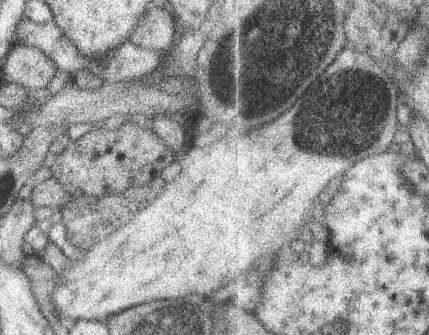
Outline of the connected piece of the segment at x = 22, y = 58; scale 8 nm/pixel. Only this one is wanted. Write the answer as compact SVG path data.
M16 44L6 56L2 66L10 84L18 86L20 91L46 90L52 79L59 76L53 61L38 48Z

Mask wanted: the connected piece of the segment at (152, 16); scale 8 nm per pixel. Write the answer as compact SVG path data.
M154 8L146 18L142 18L138 30L131 35L130 42L147 50L156 48L156 51L166 53L177 42L174 36L176 36L174 18L168 12Z

